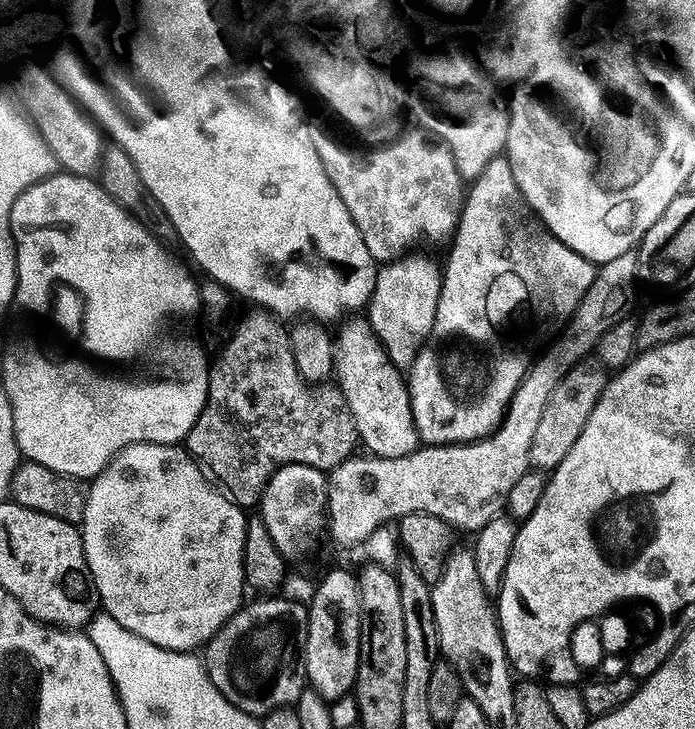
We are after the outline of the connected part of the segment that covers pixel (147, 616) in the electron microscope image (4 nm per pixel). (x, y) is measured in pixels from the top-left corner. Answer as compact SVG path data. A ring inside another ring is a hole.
M131 444L123 448L87 485L84 498L82 521L84 553L92 575L95 595L98 597L99 603L100 600L104 603L103 611L107 615L113 616L126 630L146 638L146 642L154 642L158 646L169 648L175 652L192 652L196 650L196 647L199 649L201 646L207 645L208 641L228 623L229 618L235 616L245 599L245 597L243 598L244 592L246 593L243 554L246 526L250 520L249 517L244 516L247 516L245 509L241 508L231 496L225 494L219 487L213 486L200 465L188 455L183 447L175 444Z

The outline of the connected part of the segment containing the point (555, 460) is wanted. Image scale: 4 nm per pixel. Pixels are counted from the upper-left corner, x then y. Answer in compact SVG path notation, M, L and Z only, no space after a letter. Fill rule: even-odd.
M581 362L576 364L557 384L550 394L546 408L539 419L534 438L531 439L529 462L533 469L545 474L555 472L557 466L570 454L574 442L578 442L578 434L586 426L594 406L598 406L598 398L602 398L602 390L606 383L606 369L599 362Z

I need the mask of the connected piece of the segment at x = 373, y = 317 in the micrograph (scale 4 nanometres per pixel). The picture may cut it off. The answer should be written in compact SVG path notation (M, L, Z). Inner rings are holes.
M405 254L398 260L385 263L376 273L372 297L366 305L366 319L381 344L424 343L426 330L432 327L438 310L442 268L428 256Z

